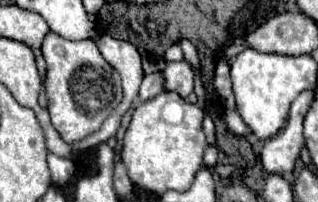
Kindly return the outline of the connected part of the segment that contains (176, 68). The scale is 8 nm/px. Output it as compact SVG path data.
M187 61L167 63L165 69L165 89L179 93L183 99L193 93L193 71Z

